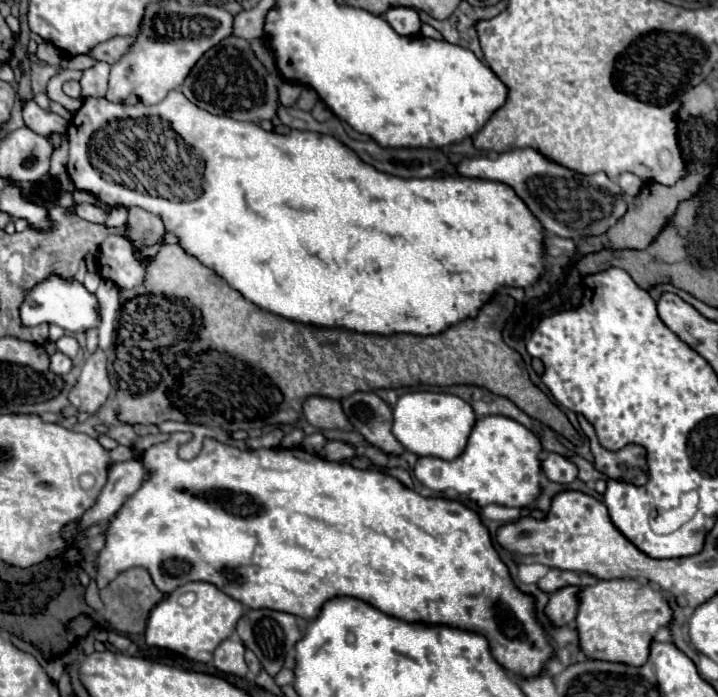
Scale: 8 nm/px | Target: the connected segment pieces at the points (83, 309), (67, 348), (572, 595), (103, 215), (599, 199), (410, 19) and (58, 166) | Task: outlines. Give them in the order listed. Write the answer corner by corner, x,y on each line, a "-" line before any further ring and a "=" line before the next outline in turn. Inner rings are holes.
50,277
42,285
36,285
28,291
24,305
22,305
22,323
24,325
40,325
40,323
54,323
70,333
88,331
90,327
100,325
100,317
96,315
98,299
84,289
84,285
76,281
64,281
60,277
=
64,335
64,337
60,337
60,339
56,341
56,345
58,345
58,349
60,349
62,353
66,353
70,359
74,359
76,353
78,353
78,349
80,349
80,345
78,345
78,341
76,341
74,335
=
566,585
550,595
546,615
552,619
554,625
570,625
576,619
580,607
580,589
578,585
=
78,205
76,213
92,223
104,223
108,219
108,211
104,207
96,207
96,205
=
532,147
500,153
498,159
468,157
462,161
462,175
510,185
530,207
530,211
542,221
548,233
574,241
608,233
608,229
616,225
616,221
620,221
620,217
624,217
628,211
628,197
616,179
608,177
606,173
576,173
556,161
550,161
=
392,7
392,9
388,9
388,13
384,15
384,19
402,37
416,35
420,31
420,27
422,27
422,21
418,17
418,11
408,9
408,7
=
66,135
62,137
62,143
60,147
54,149
54,155
52,155
52,167
50,167
50,175
60,175
66,171
66,161
68,161
68,139

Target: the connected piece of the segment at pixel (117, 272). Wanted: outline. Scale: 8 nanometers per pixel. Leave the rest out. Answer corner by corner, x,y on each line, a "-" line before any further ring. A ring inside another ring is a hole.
164,233
162,241
156,245
136,247
132,239
122,235
108,235
98,251
100,275
112,281
120,291
134,289
144,283
144,273
148,273
148,263
160,251
160,245
180,243
176,233

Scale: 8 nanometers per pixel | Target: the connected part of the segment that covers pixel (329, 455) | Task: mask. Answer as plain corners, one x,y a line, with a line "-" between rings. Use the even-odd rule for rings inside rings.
326,441
326,445
322,447
320,451
320,457
328,459
328,461
340,461
340,459
346,459
346,457
352,457
356,455
356,447
350,445
350,443
344,443
344,441

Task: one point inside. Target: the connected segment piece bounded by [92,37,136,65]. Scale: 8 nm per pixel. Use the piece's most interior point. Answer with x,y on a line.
111,51

